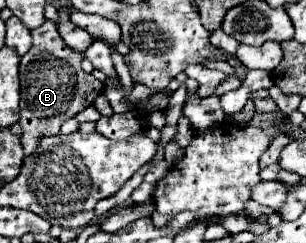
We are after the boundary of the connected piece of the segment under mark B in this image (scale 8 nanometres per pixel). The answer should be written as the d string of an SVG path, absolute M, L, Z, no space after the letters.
M46 20L42 26L32 30L32 48L20 60L20 126L22 126L22 148L24 154L32 154L40 144L40 138L56 136L64 120L76 116L100 96L102 82L80 68L82 54L68 50L60 38L56 24Z

